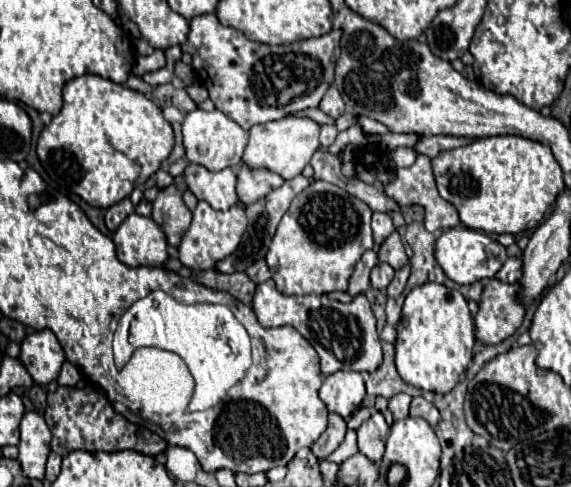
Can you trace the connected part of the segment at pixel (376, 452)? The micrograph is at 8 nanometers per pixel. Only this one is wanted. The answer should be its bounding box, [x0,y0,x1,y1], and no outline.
[357,412,389,464]

